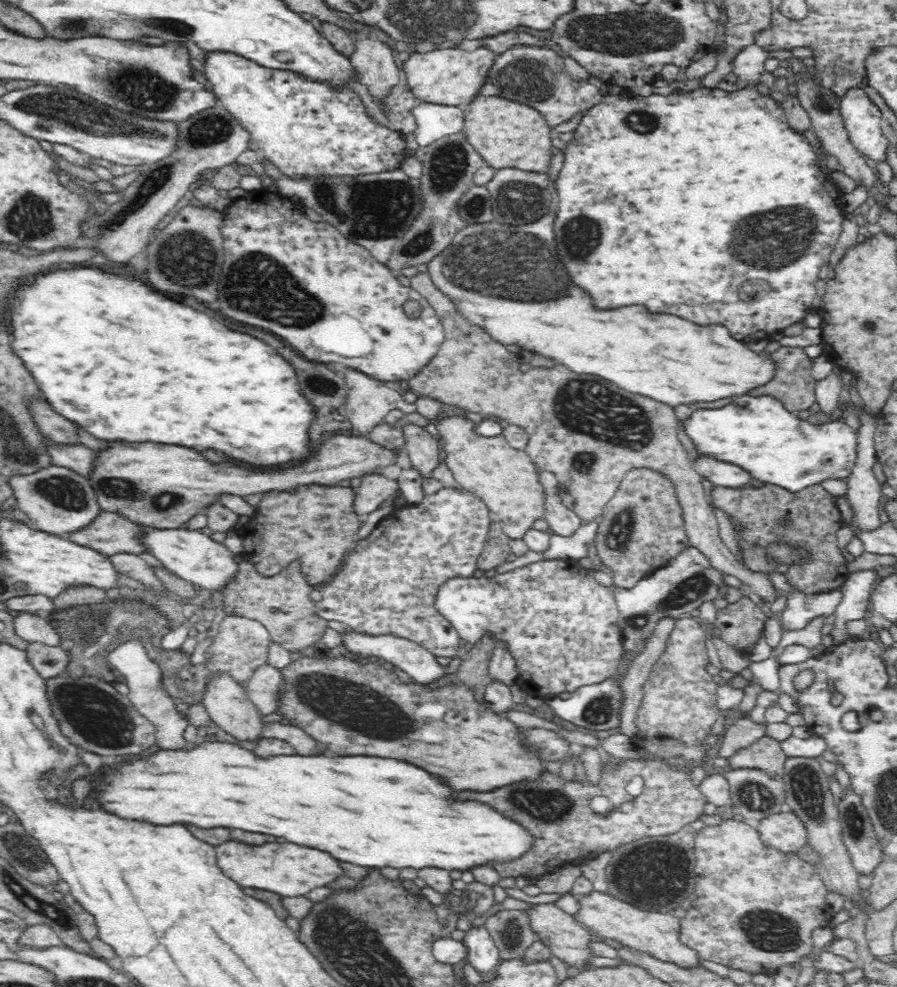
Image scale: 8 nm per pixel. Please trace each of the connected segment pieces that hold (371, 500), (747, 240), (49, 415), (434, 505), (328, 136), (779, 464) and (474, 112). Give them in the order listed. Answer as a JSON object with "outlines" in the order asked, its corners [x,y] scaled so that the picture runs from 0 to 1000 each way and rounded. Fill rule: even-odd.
{"outlines":[[[[412,479],[405,482],[401,491],[395,495],[395,515],[406,525],[423,515],[428,507],[434,507],[445,494],[441,485],[431,480]]],[[[842,86],[832,87],[829,91],[823,91],[823,93],[783,89],[774,93],[745,95],[745,97],[736,97],[736,95],[709,97],[700,92],[689,96],[669,96],[668,102],[651,114],[651,118],[644,122],[644,128],[640,130],[640,140],[631,148],[631,160],[629,160],[627,172],[622,174],[618,182],[618,193],[622,201],[622,213],[620,213],[620,221],[615,227],[620,263],[631,276],[631,280],[635,282],[635,286],[658,300],[660,310],[664,314],[682,314],[691,310],[711,308],[711,310],[722,312],[725,316],[751,318],[751,320],[771,324],[774,328],[780,328],[780,330],[809,328],[816,340],[823,340],[823,344],[832,342],[832,338],[838,340],[841,336],[847,336],[845,340],[857,341],[863,336],[874,334],[884,326],[894,325],[901,316],[907,314],[905,304],[910,300],[909,287],[912,286],[913,277],[916,276],[918,268],[922,267],[923,259],[935,241],[942,218],[939,197],[934,190],[930,189],[928,182],[923,179],[919,180],[919,176],[912,172],[903,146],[878,130],[874,111],[870,111],[863,105],[863,101],[849,99]],[[807,270],[814,270],[814,274],[818,270],[818,284],[814,290],[827,290],[829,286],[836,286],[836,284],[849,284],[854,288],[852,302],[836,302],[834,308],[825,304],[825,308],[821,310],[809,310],[805,306],[787,308],[785,294],[805,282]],[[789,316],[807,318],[812,322],[789,322]]],[[[45,405],[33,407],[33,418],[37,419],[39,429],[52,446],[74,452],[89,451],[89,442],[87,442],[85,432],[78,430],[78,426],[65,421],[49,407],[45,407]]],[[[495,493],[486,501],[473,502],[466,512],[439,516],[409,544],[396,548],[390,563],[382,567],[378,579],[357,596],[359,606],[350,611],[350,619],[360,628],[381,630],[394,638],[418,644],[446,644],[468,652],[484,666],[501,666],[509,670],[513,644],[485,615],[485,606],[487,598],[497,588],[528,584],[547,528],[543,513],[534,505],[513,494]]],[[[254,53],[229,54],[229,79],[236,86],[236,94],[245,107],[279,137],[278,149],[289,158],[302,162],[314,178],[326,182],[346,182],[367,178],[407,178],[437,173],[453,160],[454,144],[446,133],[430,130],[417,122],[399,95],[387,86],[372,86],[368,82],[346,80],[326,70],[304,70]]],[[[858,401],[836,403],[836,409],[832,413],[809,409],[796,415],[778,415],[771,419],[769,426],[764,426],[761,431],[778,458],[792,458],[803,466],[818,468],[832,476],[844,489],[858,489],[881,498],[894,497],[925,484],[943,485],[953,470],[953,439],[940,425],[925,426],[919,430],[903,430],[901,426],[892,426],[890,421],[872,413],[870,406]]],[[[532,95],[516,107],[515,135],[524,149],[551,172],[575,170],[585,174],[611,175],[615,158],[613,130],[609,128],[606,120],[595,113],[595,109],[586,109],[563,99]]]]}

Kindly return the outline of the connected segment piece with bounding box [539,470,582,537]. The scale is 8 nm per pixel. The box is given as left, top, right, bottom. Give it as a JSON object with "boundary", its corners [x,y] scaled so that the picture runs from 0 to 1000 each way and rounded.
{"boundary":[[[601,476],[601,484],[609,495],[608,527],[613,537],[622,543],[638,543],[647,535],[649,527],[628,511],[624,504],[628,493],[614,478]]]}

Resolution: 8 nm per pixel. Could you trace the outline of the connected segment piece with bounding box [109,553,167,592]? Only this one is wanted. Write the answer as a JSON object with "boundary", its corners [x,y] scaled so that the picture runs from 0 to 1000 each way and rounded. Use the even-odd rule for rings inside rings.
{"boundary":[[[132,560],[122,564],[133,581],[140,582],[140,584],[154,588],[162,594],[185,600],[186,596],[174,584],[172,574],[163,570],[155,562]]]}

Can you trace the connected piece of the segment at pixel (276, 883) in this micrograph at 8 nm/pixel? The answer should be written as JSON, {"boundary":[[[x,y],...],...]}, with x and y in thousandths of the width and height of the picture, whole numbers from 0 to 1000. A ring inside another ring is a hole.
{"boundary":[[[256,851],[256,853],[243,855],[239,861],[241,861],[243,877],[247,879],[247,883],[252,883],[252,888],[263,892],[268,898],[292,900],[292,902],[301,902],[314,908],[339,908],[348,904],[350,900],[366,898],[372,892],[386,888],[386,881],[379,877],[379,873],[366,863],[323,855],[323,853],[272,857]]]}

